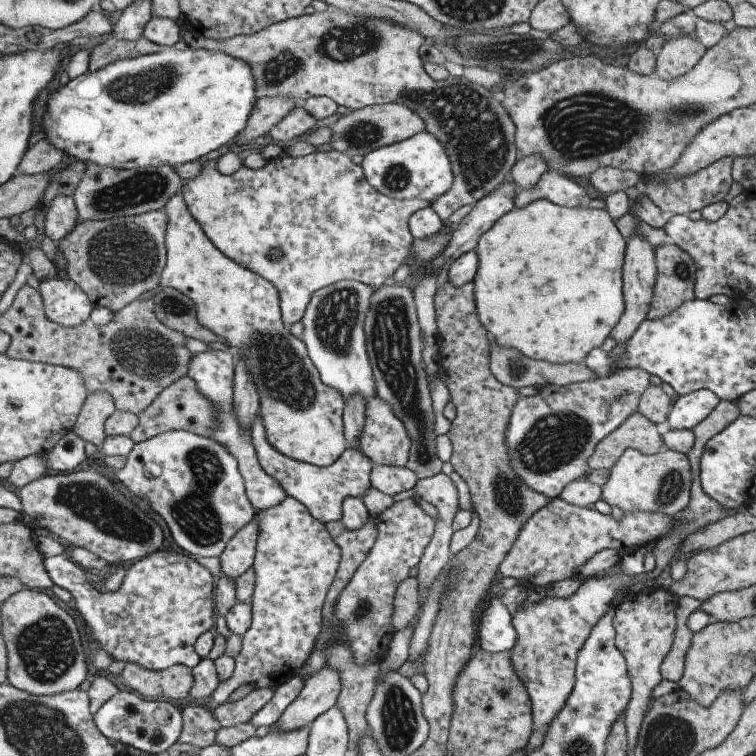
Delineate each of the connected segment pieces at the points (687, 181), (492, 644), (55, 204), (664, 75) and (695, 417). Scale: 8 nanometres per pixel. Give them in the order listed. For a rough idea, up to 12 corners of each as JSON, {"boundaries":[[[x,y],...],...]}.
{"boundaries":[[[732,158],[671,182],[645,182],[661,213],[688,215],[723,201]],[[495,596],[477,621],[489,653],[508,652],[517,638],[510,614]],[[55,196],[43,216],[44,236],[54,243],[76,226],[70,196]],[[687,35],[665,39],[653,74],[665,82],[680,78],[705,50]],[[708,389],[677,396],[669,430],[692,430],[719,402]]]}

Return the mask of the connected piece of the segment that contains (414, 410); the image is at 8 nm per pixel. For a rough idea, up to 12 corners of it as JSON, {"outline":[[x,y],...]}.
{"outline":[[374,287],[363,328],[377,397],[409,436],[405,467],[440,472],[411,291]]}

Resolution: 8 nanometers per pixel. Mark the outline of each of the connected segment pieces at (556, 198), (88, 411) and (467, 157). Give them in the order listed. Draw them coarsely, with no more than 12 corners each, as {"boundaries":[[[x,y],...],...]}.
{"boundaries":[[[546,171],[530,188],[518,189],[513,205],[533,200],[579,207],[585,190],[573,180]],[[88,394],[70,429],[95,447],[115,411],[109,394]],[[322,12],[188,48],[245,60],[257,99],[401,104],[443,144],[446,221],[509,177],[515,128],[487,88],[433,81],[426,39]]]}

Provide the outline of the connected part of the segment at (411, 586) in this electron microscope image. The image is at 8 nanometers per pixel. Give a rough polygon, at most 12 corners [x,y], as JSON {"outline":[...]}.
{"outline":[[417,580],[397,586],[391,614],[394,632],[406,628],[420,610]]}

